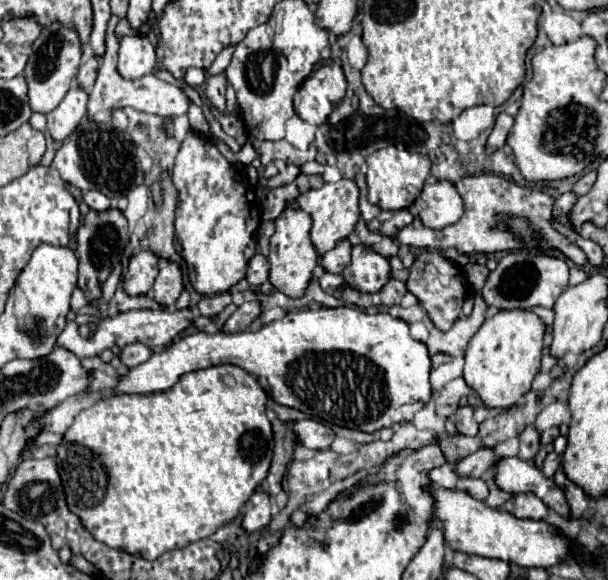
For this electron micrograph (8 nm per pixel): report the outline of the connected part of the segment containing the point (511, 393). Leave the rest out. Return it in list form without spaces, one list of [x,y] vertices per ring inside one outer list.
[[[502,310],[490,320],[486,320],[480,330],[472,336],[466,348],[466,364],[464,364],[464,380],[466,384],[482,398],[486,408],[510,408],[514,406],[532,384],[532,378],[540,370],[540,358],[542,358],[542,338],[544,338],[546,326],[542,320],[528,312],[528,310]]]

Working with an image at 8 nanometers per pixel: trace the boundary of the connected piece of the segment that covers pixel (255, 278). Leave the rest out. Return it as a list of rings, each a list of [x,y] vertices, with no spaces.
[[[256,254],[250,258],[248,262],[248,272],[246,272],[246,280],[250,282],[250,286],[260,286],[268,280],[268,258],[262,254]]]

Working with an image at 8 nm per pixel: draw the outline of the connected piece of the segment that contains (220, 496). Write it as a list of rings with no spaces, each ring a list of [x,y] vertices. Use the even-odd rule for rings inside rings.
[[[226,364],[226,366],[212,366],[206,370],[188,372],[180,378],[180,382],[166,390],[166,392],[154,392],[154,394],[116,394],[108,390],[108,398],[96,402],[94,406],[82,410],[74,424],[66,430],[62,444],[56,448],[56,466],[58,474],[62,478],[66,502],[72,514],[76,514],[82,522],[82,526],[98,540],[104,542],[110,548],[124,550],[128,554],[136,554],[144,560],[156,560],[168,550],[184,548],[196,540],[212,536],[220,526],[234,520],[240,512],[240,506],[248,502],[248,498],[254,494],[254,488],[266,478],[270,460],[272,460],[272,426],[266,418],[266,392],[258,384],[254,376],[244,372],[238,366]]]

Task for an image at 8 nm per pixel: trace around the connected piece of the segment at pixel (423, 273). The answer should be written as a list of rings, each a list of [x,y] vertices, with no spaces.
[[[422,252],[416,256],[410,268],[410,278],[406,280],[406,286],[408,286],[408,292],[412,292],[418,298],[420,306],[428,312],[434,326],[438,330],[448,330],[462,316],[466,284],[460,284],[460,282],[466,282],[466,280],[462,270],[456,264],[446,260],[440,252]]]

